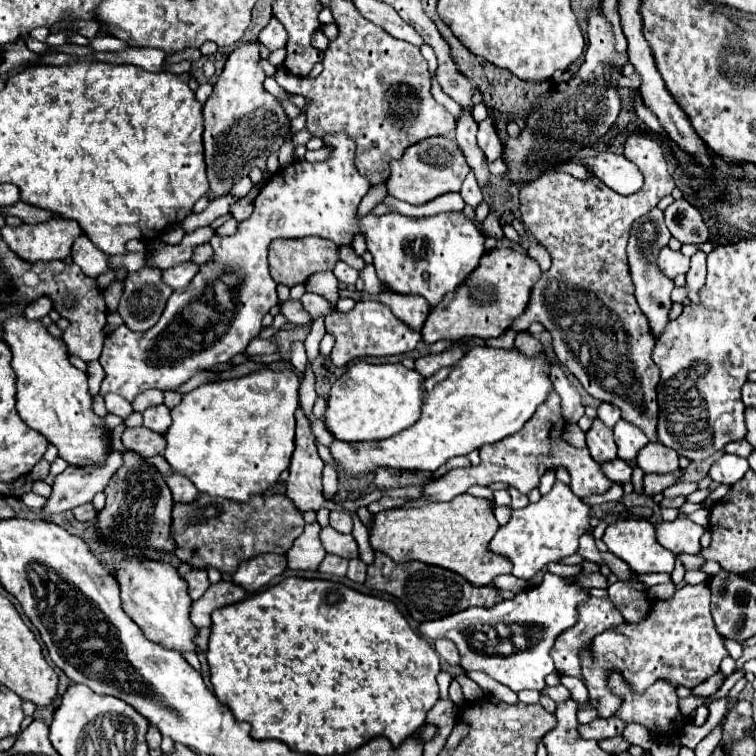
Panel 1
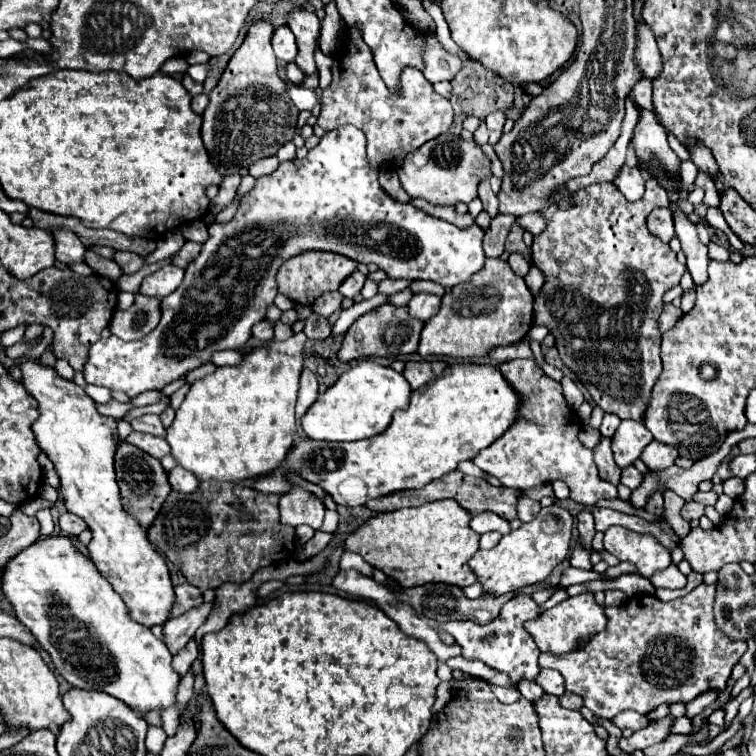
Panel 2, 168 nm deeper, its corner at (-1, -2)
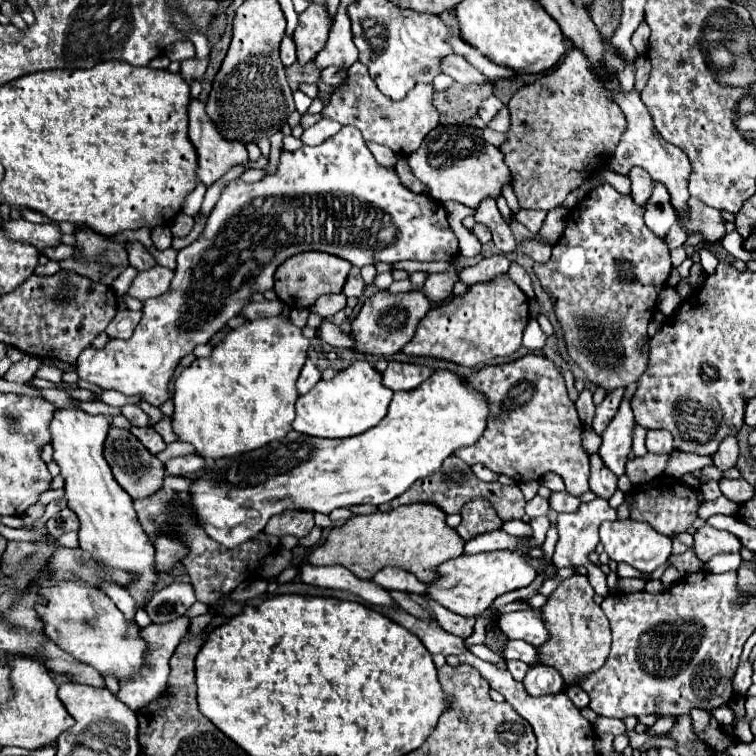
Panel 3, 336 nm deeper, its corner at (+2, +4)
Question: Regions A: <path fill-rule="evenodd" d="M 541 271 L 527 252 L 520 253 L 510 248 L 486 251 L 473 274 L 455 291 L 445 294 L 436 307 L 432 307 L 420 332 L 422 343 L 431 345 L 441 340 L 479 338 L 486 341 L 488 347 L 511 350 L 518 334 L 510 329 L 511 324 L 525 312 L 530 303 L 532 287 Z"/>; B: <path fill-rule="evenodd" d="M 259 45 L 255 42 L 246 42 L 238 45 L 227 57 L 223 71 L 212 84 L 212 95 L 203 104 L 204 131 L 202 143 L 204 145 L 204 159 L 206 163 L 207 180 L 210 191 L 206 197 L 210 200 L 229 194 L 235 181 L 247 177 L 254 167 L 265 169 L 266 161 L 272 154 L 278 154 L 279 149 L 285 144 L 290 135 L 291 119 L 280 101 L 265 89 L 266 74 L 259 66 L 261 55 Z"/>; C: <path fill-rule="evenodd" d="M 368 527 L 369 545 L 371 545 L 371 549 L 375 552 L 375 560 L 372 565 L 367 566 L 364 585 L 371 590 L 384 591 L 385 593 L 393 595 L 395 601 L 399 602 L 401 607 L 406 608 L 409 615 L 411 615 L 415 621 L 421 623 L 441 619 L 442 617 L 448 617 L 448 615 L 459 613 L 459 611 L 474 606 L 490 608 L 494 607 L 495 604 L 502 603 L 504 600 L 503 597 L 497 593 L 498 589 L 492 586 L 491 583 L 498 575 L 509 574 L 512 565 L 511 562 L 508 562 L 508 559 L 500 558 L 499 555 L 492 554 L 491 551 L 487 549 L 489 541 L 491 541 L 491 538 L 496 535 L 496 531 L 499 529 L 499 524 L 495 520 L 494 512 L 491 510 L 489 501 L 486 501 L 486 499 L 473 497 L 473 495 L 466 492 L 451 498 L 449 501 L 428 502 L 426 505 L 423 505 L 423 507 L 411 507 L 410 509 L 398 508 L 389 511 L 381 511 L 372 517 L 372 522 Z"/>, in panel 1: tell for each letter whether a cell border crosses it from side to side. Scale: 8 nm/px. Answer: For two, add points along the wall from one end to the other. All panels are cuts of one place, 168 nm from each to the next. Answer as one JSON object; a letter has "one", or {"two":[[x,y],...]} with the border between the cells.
{"A":{"two":[[510,329],[497,337],[490,338],[486,342]]},"B":"one","C":{"two":[[375,552],[382,552],[395,562],[419,560],[452,570],[475,586],[490,584]]}}

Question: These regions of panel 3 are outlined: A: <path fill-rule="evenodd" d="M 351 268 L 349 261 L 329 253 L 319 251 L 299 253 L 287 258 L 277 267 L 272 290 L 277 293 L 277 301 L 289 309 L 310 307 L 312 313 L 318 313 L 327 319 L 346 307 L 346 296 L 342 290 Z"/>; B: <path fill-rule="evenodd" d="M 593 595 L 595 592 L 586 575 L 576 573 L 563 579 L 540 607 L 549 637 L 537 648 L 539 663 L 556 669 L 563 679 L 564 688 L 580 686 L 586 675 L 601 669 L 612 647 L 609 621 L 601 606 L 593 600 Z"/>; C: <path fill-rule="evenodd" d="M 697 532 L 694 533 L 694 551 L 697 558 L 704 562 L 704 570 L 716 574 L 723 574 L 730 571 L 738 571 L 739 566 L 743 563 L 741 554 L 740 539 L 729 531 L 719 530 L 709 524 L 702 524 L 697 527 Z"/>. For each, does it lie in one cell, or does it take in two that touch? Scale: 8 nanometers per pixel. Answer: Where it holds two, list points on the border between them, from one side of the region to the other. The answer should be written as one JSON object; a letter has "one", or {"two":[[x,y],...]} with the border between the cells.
{"A":{"two":[[341,293],[323,294],[311,307]]},"B":"one","C":{"two":[[738,552],[719,551],[704,562]]}}

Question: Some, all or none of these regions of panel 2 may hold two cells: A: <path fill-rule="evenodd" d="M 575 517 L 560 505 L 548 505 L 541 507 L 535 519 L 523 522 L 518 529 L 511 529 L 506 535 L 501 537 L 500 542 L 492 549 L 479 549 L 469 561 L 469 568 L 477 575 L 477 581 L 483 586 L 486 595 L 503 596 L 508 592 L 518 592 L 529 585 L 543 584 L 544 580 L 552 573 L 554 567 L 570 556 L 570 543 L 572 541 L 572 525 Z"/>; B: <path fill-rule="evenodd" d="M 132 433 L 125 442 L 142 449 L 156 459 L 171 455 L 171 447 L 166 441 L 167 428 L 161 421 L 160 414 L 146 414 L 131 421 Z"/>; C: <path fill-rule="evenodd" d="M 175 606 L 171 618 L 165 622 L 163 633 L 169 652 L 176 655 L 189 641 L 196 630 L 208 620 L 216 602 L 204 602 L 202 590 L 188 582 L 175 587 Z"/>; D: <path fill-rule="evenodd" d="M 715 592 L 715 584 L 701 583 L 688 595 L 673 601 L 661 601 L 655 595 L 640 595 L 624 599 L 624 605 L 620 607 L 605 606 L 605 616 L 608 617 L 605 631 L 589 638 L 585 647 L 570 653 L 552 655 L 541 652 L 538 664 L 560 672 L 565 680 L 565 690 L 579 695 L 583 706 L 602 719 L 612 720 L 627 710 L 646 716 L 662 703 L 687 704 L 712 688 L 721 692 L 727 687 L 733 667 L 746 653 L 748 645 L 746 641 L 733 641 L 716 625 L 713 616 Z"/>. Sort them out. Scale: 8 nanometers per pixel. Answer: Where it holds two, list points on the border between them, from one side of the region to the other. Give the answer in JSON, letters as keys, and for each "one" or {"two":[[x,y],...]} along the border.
{"A":"one","B":{"two":[[133,430],[149,433],[164,437]]},"C":{"two":[[204,602],[189,608],[177,616],[171,617]]},"D":"one"}

